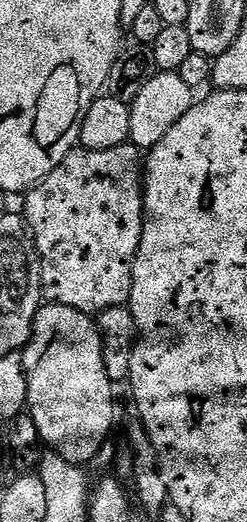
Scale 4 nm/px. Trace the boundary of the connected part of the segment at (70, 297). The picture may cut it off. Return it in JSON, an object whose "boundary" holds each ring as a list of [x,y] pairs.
{"boundary":[[[134,144],[109,149],[77,147],[62,159],[60,166],[46,175],[46,179],[27,190],[22,213],[35,233],[45,268],[44,283],[49,302],[83,309],[89,315],[110,307],[127,306],[131,302],[132,264],[140,250],[146,220],[145,178],[142,150]]]}

